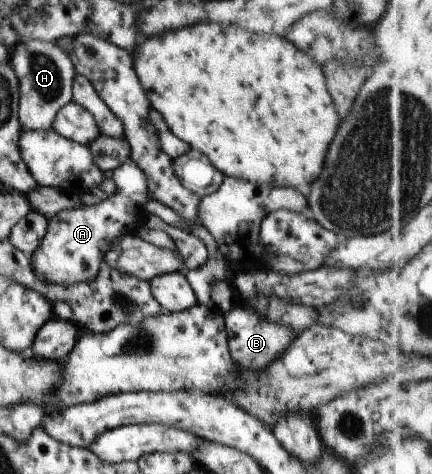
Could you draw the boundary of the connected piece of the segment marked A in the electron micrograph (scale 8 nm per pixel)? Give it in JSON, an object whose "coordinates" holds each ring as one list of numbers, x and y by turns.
{"coordinates":[[131,159,112,173,116,191,98,205,83,205,57,212,47,221,48,232,38,250,32,255,31,265,35,275,45,282,73,285,94,280,105,265,105,250,123,236,144,229,148,214,143,205,151,198,148,179,144,171]]}

